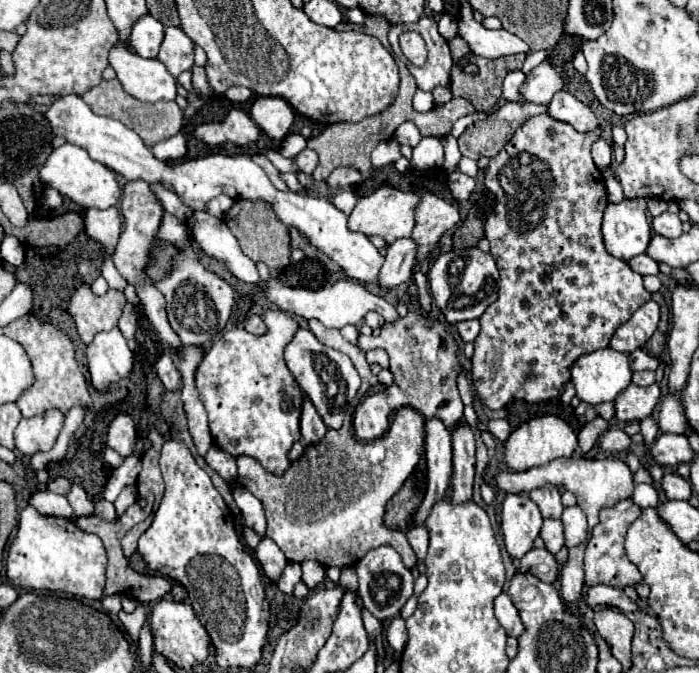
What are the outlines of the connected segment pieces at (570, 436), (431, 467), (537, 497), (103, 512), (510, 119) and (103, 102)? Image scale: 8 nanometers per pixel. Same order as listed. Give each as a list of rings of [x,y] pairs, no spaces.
[[[541,416],[525,422],[523,426],[511,432],[509,440],[505,442],[505,464],[513,472],[525,472],[529,468],[543,466],[555,458],[571,458],[575,448],[577,448],[577,436],[565,420],[557,416]]]
[[[431,418],[425,422],[425,456],[427,456],[427,494],[423,504],[415,514],[415,522],[421,526],[429,508],[441,498],[441,492],[449,488],[453,462],[451,462],[451,436],[447,426],[439,418]]]
[[[535,488],[529,492],[529,498],[539,506],[543,518],[561,518],[563,504],[561,504],[561,494],[557,488]]]
[[[101,498],[99,502],[95,502],[95,516],[103,518],[103,520],[115,520],[117,518],[115,506],[111,502],[107,502],[107,500]]]
[[[505,102],[497,112],[489,114],[489,118],[477,120],[475,124],[471,124],[461,136],[459,136],[459,150],[463,156],[467,158],[481,158],[481,156],[495,156],[515,134],[517,128],[521,128],[531,116],[543,114],[547,106],[537,106],[537,104],[519,104],[519,102]]]
[[[117,78],[115,80],[103,80],[99,86],[91,88],[81,98],[95,114],[121,120],[127,128],[133,128],[141,136],[145,146],[149,146],[149,148],[167,140],[167,138],[171,138],[173,134],[177,134],[179,128],[181,128],[181,122],[183,122],[183,112],[175,102],[153,102],[153,104],[151,102],[141,102],[141,100],[129,96],[123,90],[123,86]]]

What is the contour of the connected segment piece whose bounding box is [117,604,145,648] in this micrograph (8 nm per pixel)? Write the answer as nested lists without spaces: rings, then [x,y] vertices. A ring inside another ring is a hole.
[[[137,604],[137,610],[135,610],[133,614],[119,612],[117,616],[119,616],[121,624],[125,626],[127,634],[131,636],[131,640],[133,640],[133,644],[135,644],[135,648],[137,648],[137,644],[139,644],[139,630],[141,630],[141,626],[143,626],[143,622],[145,622],[145,606],[143,606],[143,604]]]

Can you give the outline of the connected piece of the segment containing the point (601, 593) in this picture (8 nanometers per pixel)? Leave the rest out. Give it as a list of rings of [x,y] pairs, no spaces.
[[[605,584],[589,586],[585,592],[585,602],[589,606],[613,606],[613,608],[619,608],[621,612],[637,610],[635,602],[623,590],[617,590],[613,586],[605,586]]]

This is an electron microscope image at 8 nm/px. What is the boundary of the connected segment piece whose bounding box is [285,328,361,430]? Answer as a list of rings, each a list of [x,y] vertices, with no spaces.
[[[299,328],[293,342],[285,348],[285,360],[287,360],[287,366],[293,372],[295,380],[299,382],[303,392],[309,396],[315,410],[323,418],[323,422],[327,424],[327,428],[339,430],[343,424],[343,418],[345,418],[345,408],[355,398],[355,394],[361,386],[361,378],[359,378],[353,362],[343,352],[323,346],[305,328]]]

